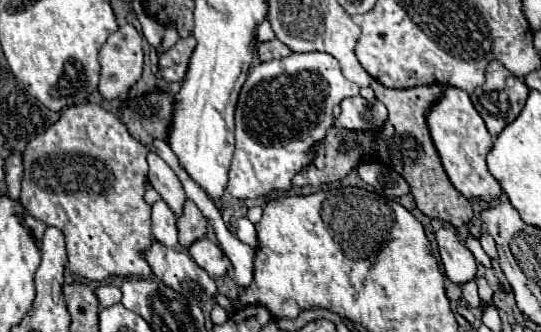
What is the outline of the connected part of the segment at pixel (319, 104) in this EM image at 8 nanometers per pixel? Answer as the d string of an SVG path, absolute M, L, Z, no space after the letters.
M322 51L292 53L278 61L264 61L250 69L248 79L240 91L236 109L236 149L230 163L228 191L236 199L262 197L274 189L290 189L290 179L304 165L310 163L312 145L318 143L326 129L332 125L332 109L342 99L358 95L358 85L348 81L340 69L340 63Z

